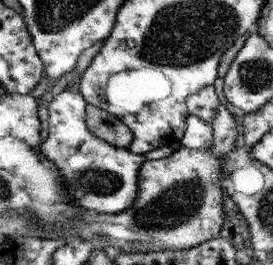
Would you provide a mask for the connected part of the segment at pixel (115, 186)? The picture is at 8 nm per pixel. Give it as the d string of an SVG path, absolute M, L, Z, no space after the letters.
M69 88L52 96L51 101L48 102L50 113L48 135L46 140L39 145L39 150L58 166L59 173L62 174L62 181L66 181L66 193L68 193L70 199L74 199L76 205L81 205L86 211L92 211L93 213L116 214L125 212L137 203L139 189L136 184L137 174L142 163L147 160L163 159L170 156L175 147L167 146L154 149L151 153L139 154L126 147L120 148L111 145L89 132L85 124L85 111L87 111L85 106L87 104L86 98L81 93L74 93Z

